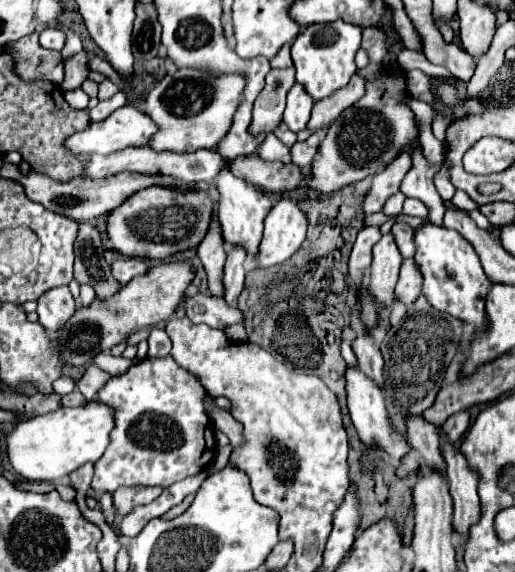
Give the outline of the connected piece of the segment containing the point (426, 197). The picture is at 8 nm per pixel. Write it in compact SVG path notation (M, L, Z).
M417 150L417 154L413 154L413 168L405 174L401 182L401 192L405 196L415 196L429 208L429 222L435 226L443 226L445 212L443 198L433 186L433 174L439 168L441 166L429 166L429 162L425 162L423 158L423 152Z

